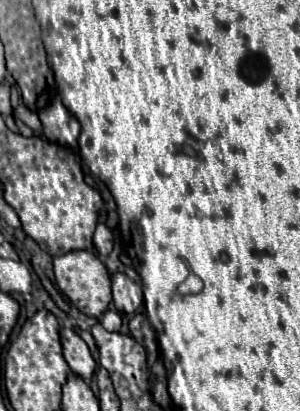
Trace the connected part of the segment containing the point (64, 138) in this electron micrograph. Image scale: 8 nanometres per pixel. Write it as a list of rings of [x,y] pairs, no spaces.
[[[56,97],[50,107],[38,113],[42,121],[43,134],[56,143],[68,145],[76,149],[76,141],[80,135],[80,123],[78,119],[62,105],[62,101]]]

